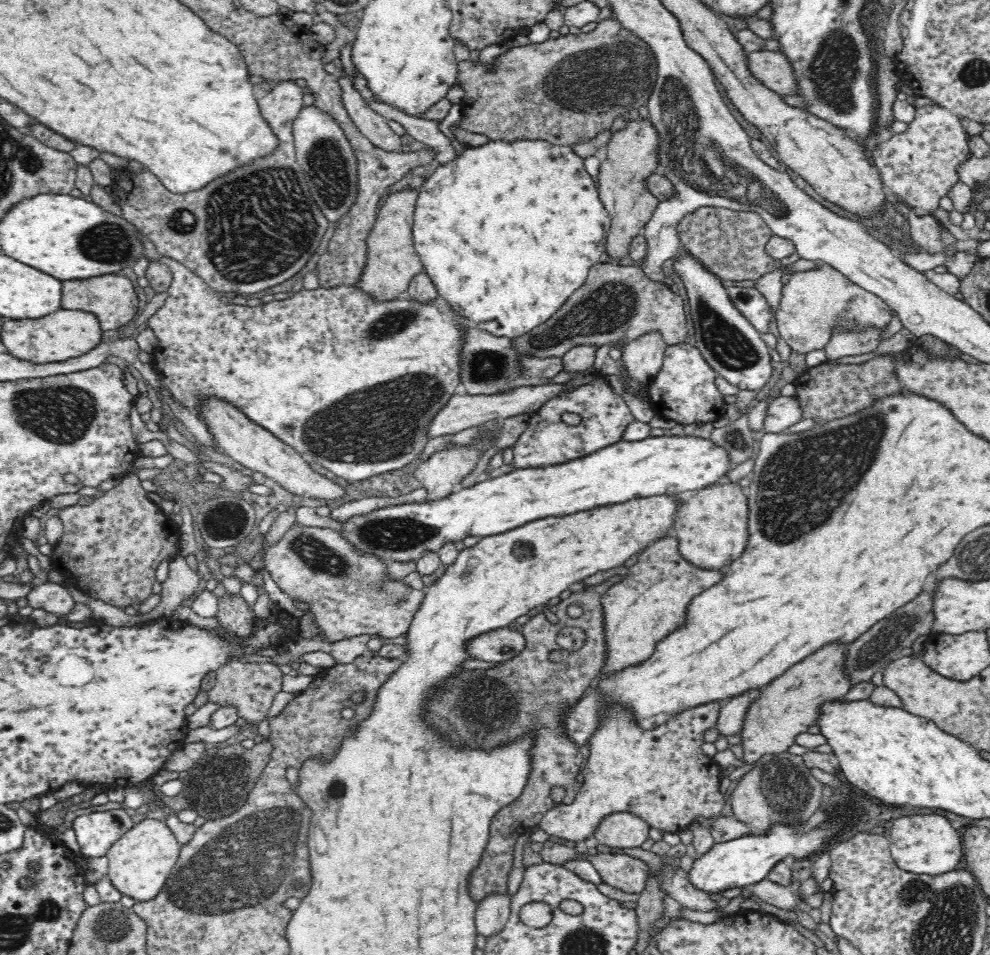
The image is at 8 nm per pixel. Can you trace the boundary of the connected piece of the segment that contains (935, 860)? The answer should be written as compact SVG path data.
M912 814L896 818L889 829L891 855L896 864L909 873L937 875L955 869L962 858L960 830L954 830L940 814Z

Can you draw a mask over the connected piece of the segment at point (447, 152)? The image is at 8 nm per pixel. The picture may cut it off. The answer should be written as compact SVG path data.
M368 100L368 103L370 103L372 109L378 111L388 120L402 124L406 128L407 134L412 135L416 141L425 144L430 151L434 151L435 157L441 164L454 158L456 148L454 148L452 140L438 129L438 121L422 120L417 116L408 115L394 105L380 104L370 100Z

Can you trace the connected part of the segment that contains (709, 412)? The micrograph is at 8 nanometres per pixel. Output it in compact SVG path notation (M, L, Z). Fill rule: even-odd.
M677 342L664 352L660 370L646 384L648 398L656 403L664 418L670 418L674 424L692 424L692 422L714 422L723 418L726 410L724 394L716 387L714 379L717 372L706 361L698 347L688 342Z

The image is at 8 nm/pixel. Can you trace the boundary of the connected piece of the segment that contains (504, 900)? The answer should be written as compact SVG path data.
M492 891L477 902L475 927L485 937L498 932L508 920L511 911L511 896L508 891Z

